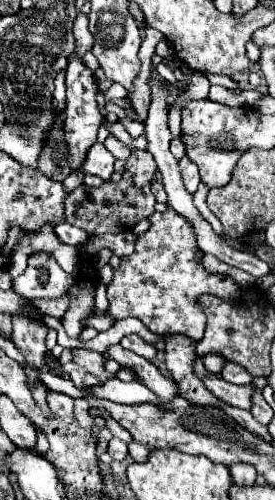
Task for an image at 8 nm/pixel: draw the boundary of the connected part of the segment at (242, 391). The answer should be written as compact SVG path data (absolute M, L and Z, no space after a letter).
M201 358L195 359L195 374L205 382L205 386L217 396L221 398L221 402L229 404L229 406L237 406L243 410L251 410L251 396L253 396L253 386L235 386L225 382L223 378L217 378L213 374L209 374L201 362Z

